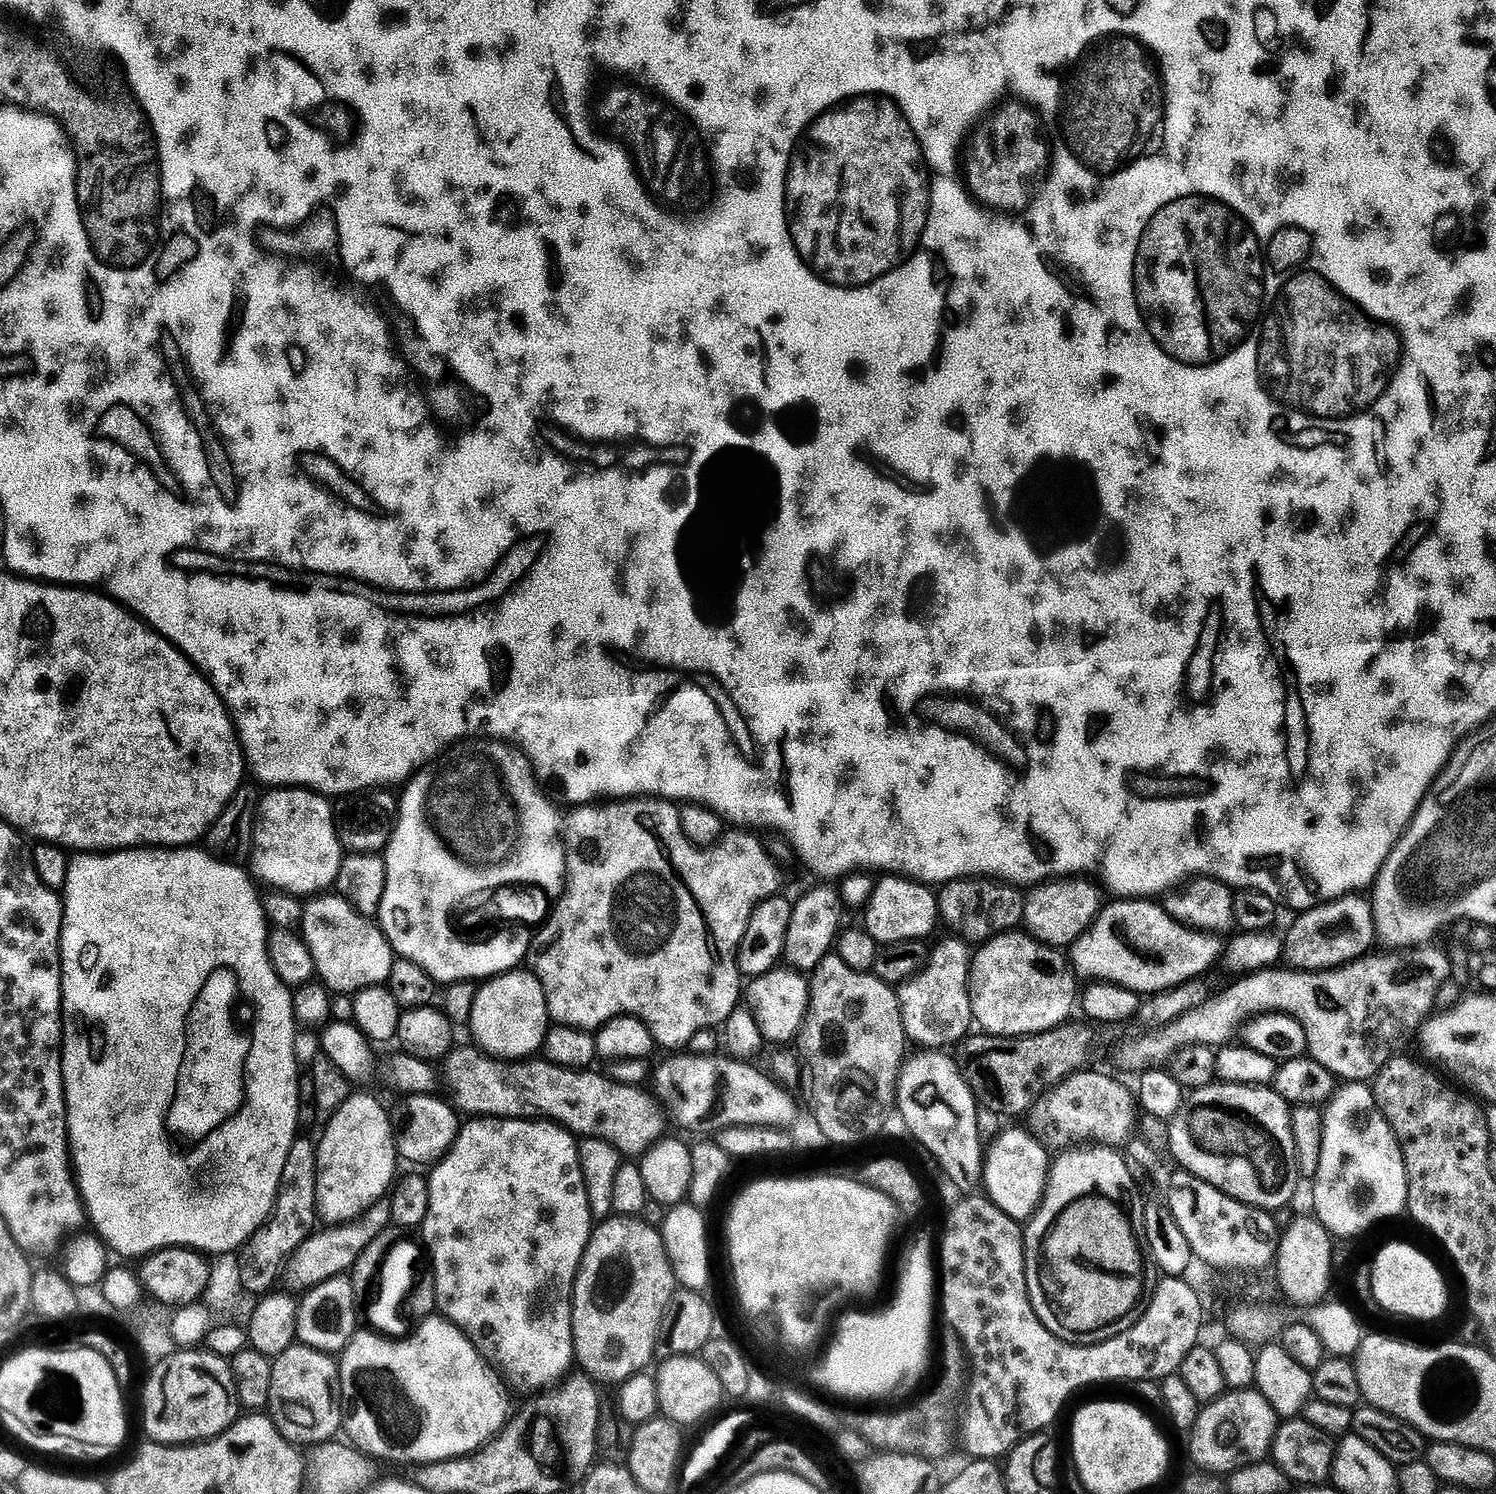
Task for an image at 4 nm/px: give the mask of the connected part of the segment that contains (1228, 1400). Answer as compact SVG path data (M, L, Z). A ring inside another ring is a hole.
M1232 1390L1214 1401L1203 1405L1198 1422L1190 1433L1192 1460L1197 1469L1217 1474L1231 1474L1251 1464L1262 1464L1269 1459L1275 1442L1278 1417L1255 1390Z

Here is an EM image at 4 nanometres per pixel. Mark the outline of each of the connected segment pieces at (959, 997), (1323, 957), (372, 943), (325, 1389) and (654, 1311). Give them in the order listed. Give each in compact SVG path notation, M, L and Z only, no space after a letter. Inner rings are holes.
M947 938L930 952L930 961L919 976L899 985L900 1009L902 1010L902 1022L913 1045L918 1045L924 1050L948 1050L951 1044L959 1045L973 1031L972 1003L968 993L968 970L972 967L972 956L969 945L959 938Z
M1363 895L1339 896L1337 900L1319 904L1317 908L1303 909L1297 916L1300 917L1293 922L1288 936L1283 937L1282 960L1289 969L1298 972L1331 972L1333 968L1341 968L1343 964L1350 964L1362 956L1369 955L1373 951L1372 944L1377 943L1372 902Z
M321 894L305 903L302 938L312 951L317 977L332 994L355 994L387 985L397 959L379 923L361 916L339 894Z
M295 1343L291 1348L272 1362L274 1374L270 1381L270 1402L266 1412L276 1424L276 1428L290 1441L291 1444L303 1446L324 1446L339 1433L342 1428L342 1408L338 1403L338 1364L329 1353L319 1352L313 1348L307 1348L302 1343Z
M609 1218L597 1223L588 1240L572 1291L572 1346L579 1371L601 1385L613 1386L643 1373L652 1355L657 1355L662 1318L677 1291L671 1260L657 1229L644 1224L640 1218Z

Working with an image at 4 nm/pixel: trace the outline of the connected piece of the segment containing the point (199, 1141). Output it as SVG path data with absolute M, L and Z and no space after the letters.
M112 850L107 854L76 854L71 857L66 874L66 886L62 893L64 906L64 925L60 939L60 969L62 970L62 1010L64 1011L64 1093L68 1103L68 1143L72 1149L74 1175L86 1209L87 1219L97 1228L100 1240L113 1253L121 1252L124 1256L147 1257L162 1248L195 1248L197 1252L213 1254L212 1252L232 1252L244 1247L249 1238L268 1221L272 1208L276 1205L276 1196L280 1193L282 1170L286 1167L286 1158L290 1155L290 1146L298 1138L299 1124L299 1094L302 1077L300 1064L296 1061L296 1030L298 1023L295 1010L292 1007L293 993L287 984L283 984L272 965L268 953L268 937L270 925L264 914L261 893L257 893L255 883L250 886L226 886L212 888L208 884L208 872L200 868L187 850L153 850L149 856L131 856L127 850Z

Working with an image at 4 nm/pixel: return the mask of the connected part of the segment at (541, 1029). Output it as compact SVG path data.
M513 970L503 976L493 976L479 985L474 998L470 1021L472 1036L487 1055L505 1062L532 1058L543 1049L544 1036L550 1027L546 994L528 970Z

